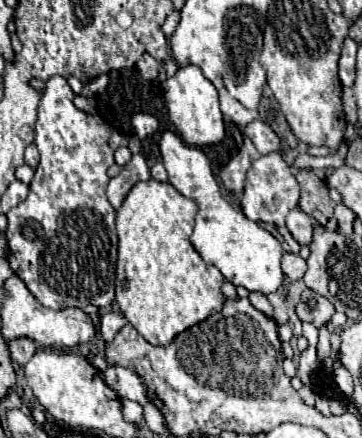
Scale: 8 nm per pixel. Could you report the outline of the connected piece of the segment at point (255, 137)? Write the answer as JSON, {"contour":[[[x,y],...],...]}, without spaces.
{"contour":[[[254,120],[246,126],[244,134],[254,142],[256,150],[260,154],[268,154],[274,150],[280,150],[280,138],[274,134],[274,130],[270,130],[270,126],[266,126],[260,120]]]}

